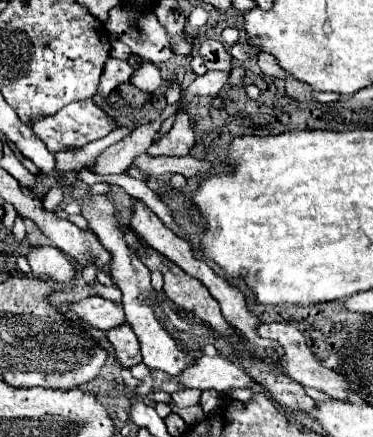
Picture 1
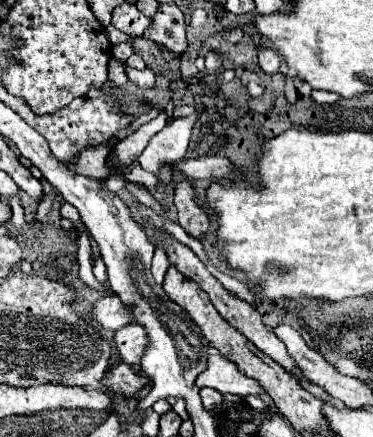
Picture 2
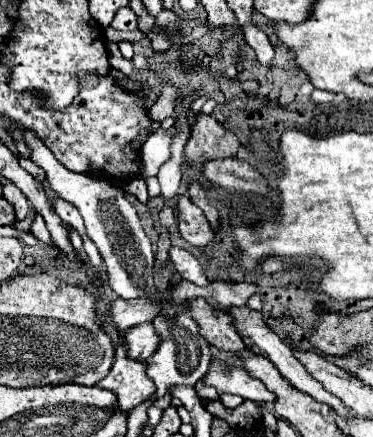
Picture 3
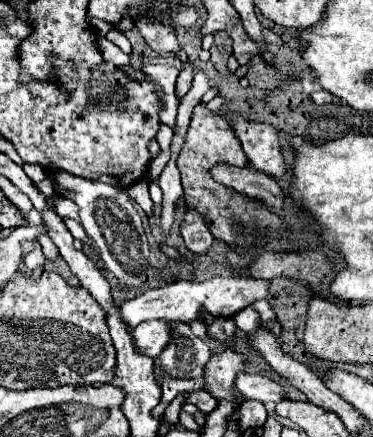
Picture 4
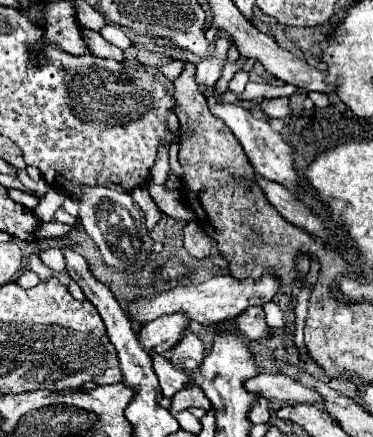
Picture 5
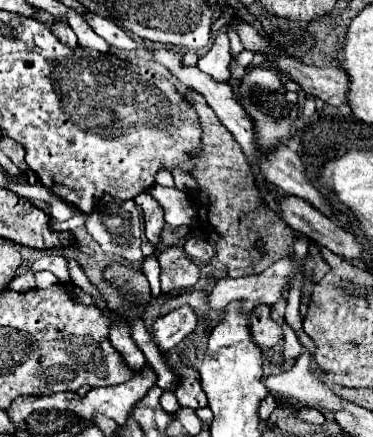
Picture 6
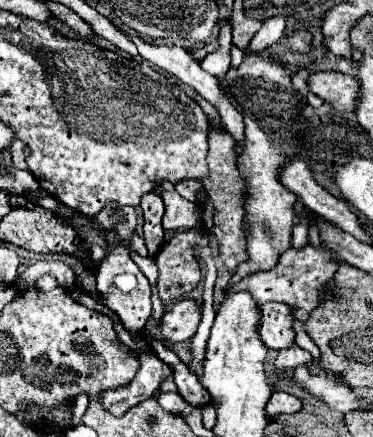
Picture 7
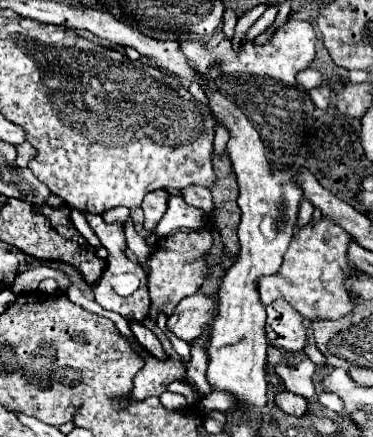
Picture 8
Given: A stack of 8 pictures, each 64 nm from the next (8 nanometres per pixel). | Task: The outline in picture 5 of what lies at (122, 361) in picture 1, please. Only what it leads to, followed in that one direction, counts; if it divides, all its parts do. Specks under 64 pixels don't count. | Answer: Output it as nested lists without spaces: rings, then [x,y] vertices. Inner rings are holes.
[[[176,312],[176,314],[170,314],[170,316],[164,316],[164,318],[144,324],[142,330],[138,332],[138,338],[146,352],[164,354],[180,342],[186,326],[188,326],[186,314]]]

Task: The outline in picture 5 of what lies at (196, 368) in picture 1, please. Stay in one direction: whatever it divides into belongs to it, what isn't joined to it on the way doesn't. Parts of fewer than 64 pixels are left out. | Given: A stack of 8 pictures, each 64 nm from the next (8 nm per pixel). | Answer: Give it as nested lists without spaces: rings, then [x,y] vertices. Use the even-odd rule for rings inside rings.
[[[260,374],[248,380],[246,388],[250,392],[260,394],[266,400],[282,400],[282,402],[298,402],[298,404],[322,404],[324,398],[310,386],[286,376],[286,374]]]

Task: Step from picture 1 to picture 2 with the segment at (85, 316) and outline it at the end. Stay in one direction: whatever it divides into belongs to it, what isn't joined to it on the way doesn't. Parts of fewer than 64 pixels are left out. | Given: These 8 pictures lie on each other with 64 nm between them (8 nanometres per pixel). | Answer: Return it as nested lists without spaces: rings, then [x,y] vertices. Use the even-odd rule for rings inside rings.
[[[106,296],[98,300],[92,308],[92,316],[104,326],[112,330],[120,330],[134,322],[132,304],[124,304],[118,296]]]

